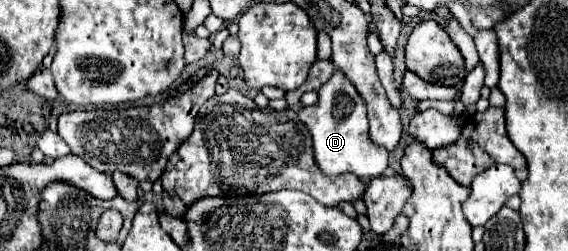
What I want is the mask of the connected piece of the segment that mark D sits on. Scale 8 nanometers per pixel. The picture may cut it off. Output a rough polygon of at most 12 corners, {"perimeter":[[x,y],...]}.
{"perimeter":[[339,70],[299,112],[323,174],[369,180],[389,152]]}

